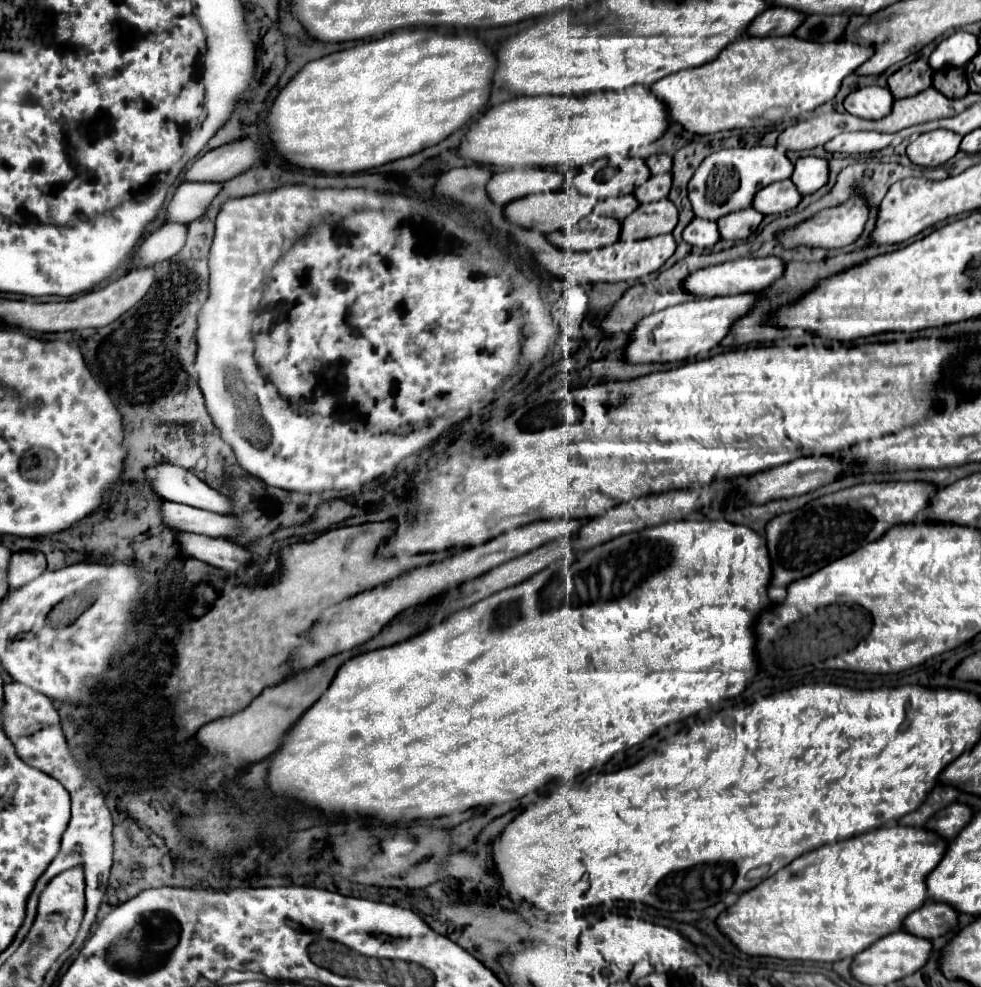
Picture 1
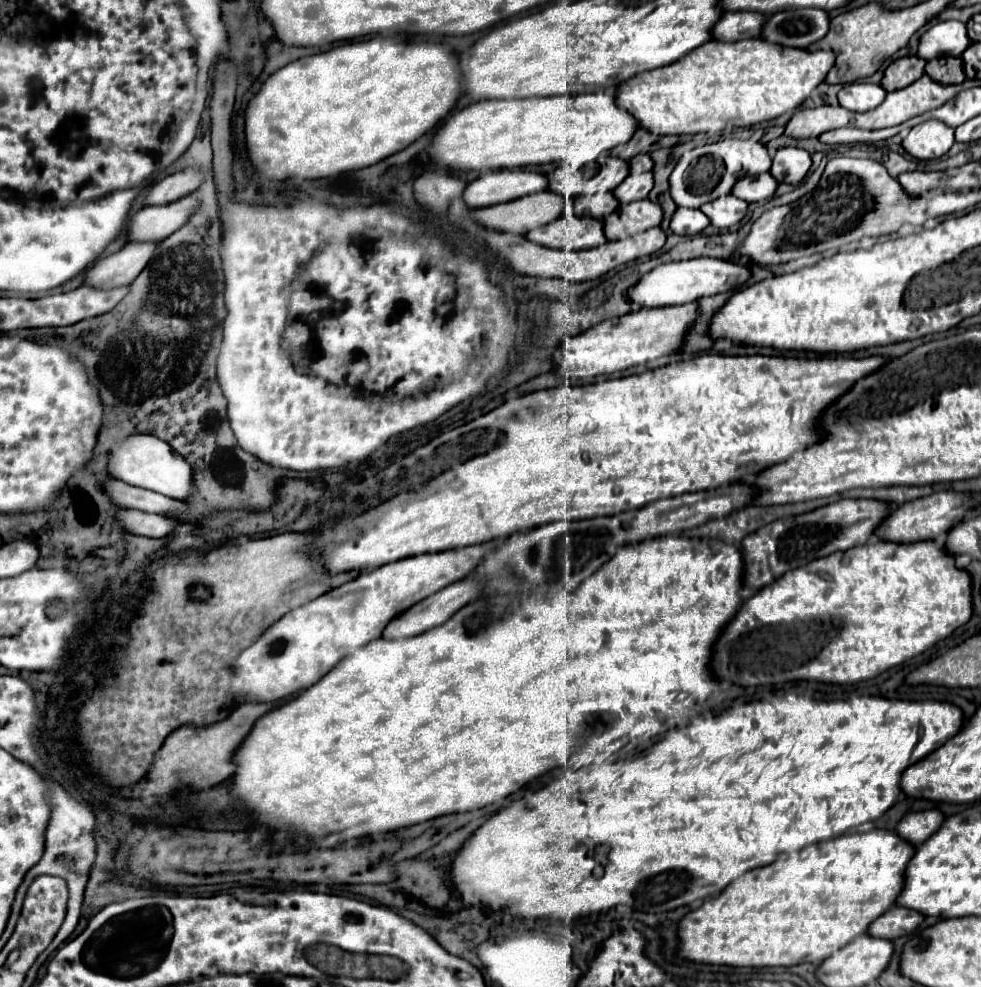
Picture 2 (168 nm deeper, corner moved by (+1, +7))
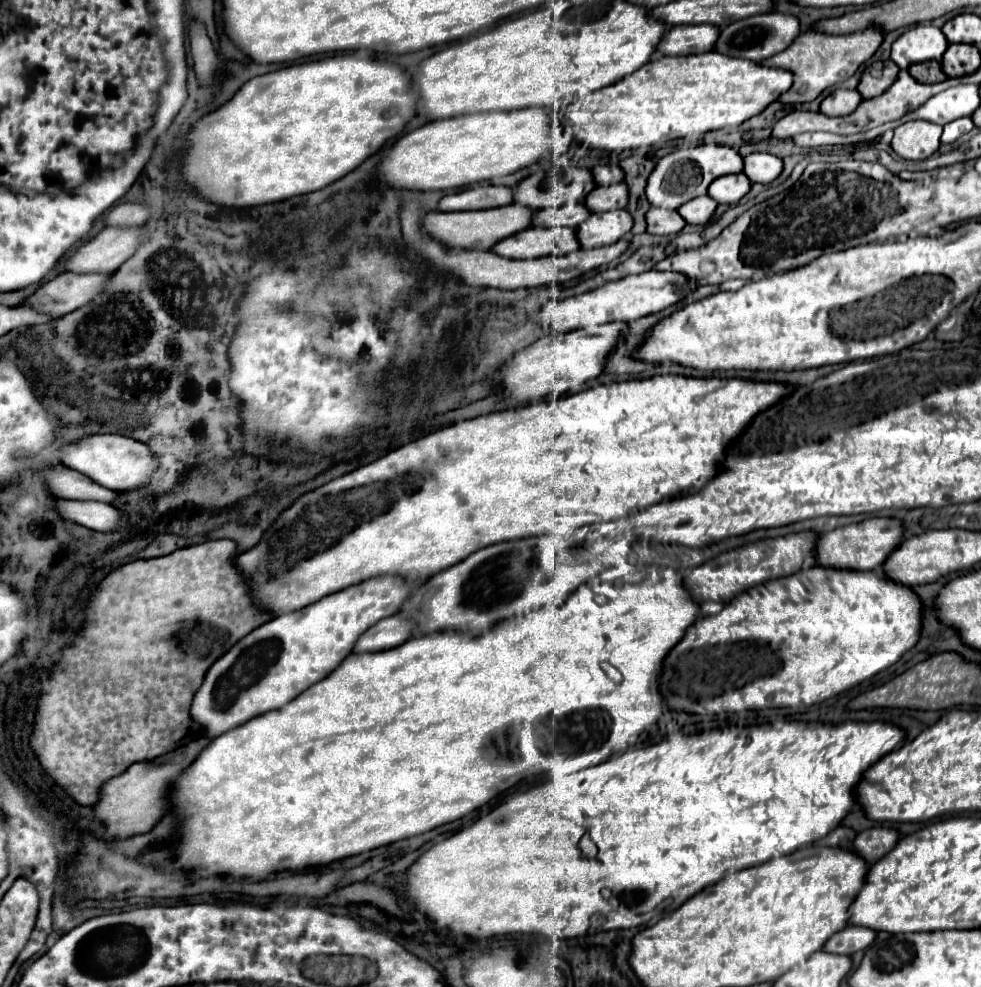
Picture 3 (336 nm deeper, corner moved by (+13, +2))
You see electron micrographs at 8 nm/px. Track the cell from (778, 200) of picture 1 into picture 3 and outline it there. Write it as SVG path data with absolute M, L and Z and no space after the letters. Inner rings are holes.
M728 174L712 182L708 196L712 196L718 204L738 204L750 192L750 186L752 184L746 174Z

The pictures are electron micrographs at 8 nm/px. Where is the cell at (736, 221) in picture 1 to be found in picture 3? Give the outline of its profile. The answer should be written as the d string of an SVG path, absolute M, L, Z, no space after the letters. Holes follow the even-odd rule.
M704 196L704 198L694 198L692 202L680 206L680 216L688 222L688 224L694 224L694 226L706 226L714 212L716 212L716 200L712 200L710 196Z

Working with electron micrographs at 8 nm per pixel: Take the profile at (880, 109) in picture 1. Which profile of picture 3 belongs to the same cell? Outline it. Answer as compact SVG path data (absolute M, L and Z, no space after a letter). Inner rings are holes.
M838 88L822 100L820 112L824 112L826 116L846 116L846 114L852 114L852 110L860 106L860 102L862 102L862 96L858 90Z

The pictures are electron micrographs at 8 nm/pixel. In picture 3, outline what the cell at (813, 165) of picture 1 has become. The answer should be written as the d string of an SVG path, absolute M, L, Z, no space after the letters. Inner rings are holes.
M754 152L744 158L744 174L750 178L750 182L770 184L782 174L782 168L782 160L766 152Z

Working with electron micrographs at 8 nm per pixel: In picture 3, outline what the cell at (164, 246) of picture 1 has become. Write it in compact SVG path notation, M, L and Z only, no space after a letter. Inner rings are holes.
M64 272L44 284L40 290L32 294L32 298L26 300L26 306L32 306L34 310L64 316L68 312L74 312L82 308L84 304L92 302L96 294L100 294L106 286L106 282L112 278L112 274L74 274Z

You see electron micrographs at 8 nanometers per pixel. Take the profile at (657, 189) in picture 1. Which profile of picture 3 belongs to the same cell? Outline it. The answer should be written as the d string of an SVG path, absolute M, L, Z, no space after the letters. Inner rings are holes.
M624 182L610 186L596 186L586 198L586 206L592 212L608 212L628 206L628 186Z

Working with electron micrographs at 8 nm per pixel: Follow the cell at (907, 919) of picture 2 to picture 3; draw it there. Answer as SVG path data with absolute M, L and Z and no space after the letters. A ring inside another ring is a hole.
M852 924L836 934L836 938L832 938L832 942L828 942L828 946L824 948L832 950L832 954L854 954L858 950L866 950L876 940L876 936L876 930Z

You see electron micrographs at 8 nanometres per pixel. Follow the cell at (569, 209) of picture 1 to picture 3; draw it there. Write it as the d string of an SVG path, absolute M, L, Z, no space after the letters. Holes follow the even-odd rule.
M516 202L502 208L490 208L490 210L478 210L478 212L428 212L424 218L424 228L428 230L428 234L432 234L438 242L444 242L446 246L490 250L500 240L530 228L534 212L536 212L534 208L528 208Z

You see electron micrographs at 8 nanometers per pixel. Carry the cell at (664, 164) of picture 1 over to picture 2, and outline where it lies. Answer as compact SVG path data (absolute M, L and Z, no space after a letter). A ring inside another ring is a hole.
M636 155L628 161L628 165L630 165L630 171L640 171L640 173L652 169L652 161L648 155Z

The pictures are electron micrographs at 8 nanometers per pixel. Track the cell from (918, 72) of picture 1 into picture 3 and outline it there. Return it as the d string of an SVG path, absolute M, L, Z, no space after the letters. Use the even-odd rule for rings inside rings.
M892 60L874 62L862 74L862 80L860 80L860 86L858 86L862 98L876 98L876 96L884 94L896 82L898 72L900 72L900 68Z

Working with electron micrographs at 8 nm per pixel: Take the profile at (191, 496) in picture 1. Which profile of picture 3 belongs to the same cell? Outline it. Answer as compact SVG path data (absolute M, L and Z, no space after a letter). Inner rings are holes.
M122 434L86 436L62 452L62 462L64 462L64 466L78 470L78 472L86 474L88 478L92 478L94 482L102 484L104 488L110 488L116 492L128 492L128 490L136 490L136 488L150 484L150 480L154 478L154 474L158 470L158 460L150 452L150 448L138 440L122 436Z

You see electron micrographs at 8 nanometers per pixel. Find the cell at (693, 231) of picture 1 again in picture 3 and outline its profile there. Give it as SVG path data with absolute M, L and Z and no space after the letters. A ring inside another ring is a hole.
M658 206L650 207L650 212L646 214L646 222L648 222L646 232L648 234L658 234L658 236L678 234L686 226L686 220L680 216L678 210L658 208Z

